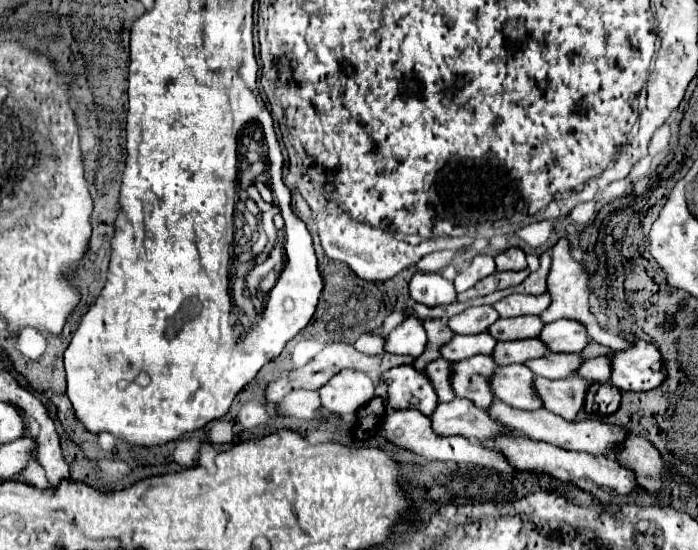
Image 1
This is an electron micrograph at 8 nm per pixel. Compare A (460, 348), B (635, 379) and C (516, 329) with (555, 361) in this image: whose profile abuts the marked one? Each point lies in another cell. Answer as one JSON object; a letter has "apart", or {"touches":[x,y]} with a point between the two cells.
{"A":"apart","B":"apart","C":"apart"}

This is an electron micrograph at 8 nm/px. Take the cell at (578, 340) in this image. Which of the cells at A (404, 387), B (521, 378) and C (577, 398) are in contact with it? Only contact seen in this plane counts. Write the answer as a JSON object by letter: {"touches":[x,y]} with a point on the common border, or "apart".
{"A":"apart","B":"apart","C":"apart"}

